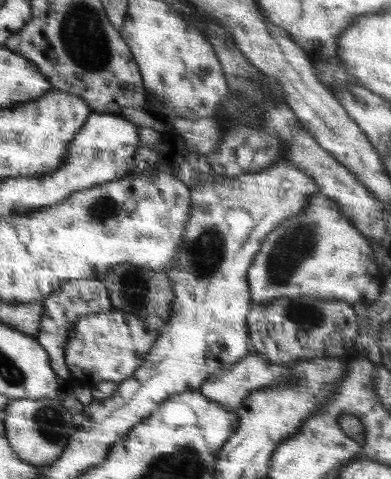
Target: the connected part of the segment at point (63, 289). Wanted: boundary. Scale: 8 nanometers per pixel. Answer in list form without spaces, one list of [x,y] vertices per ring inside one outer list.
[[[75,279],[65,280],[59,283],[59,289],[50,293],[44,299],[45,313],[42,319],[42,327],[35,335],[40,344],[48,350],[51,369],[61,379],[70,379],[70,372],[65,367],[65,352],[68,333],[73,329],[75,322],[81,317],[95,313],[105,313],[112,309],[110,295],[108,294],[105,284],[100,279]]]

